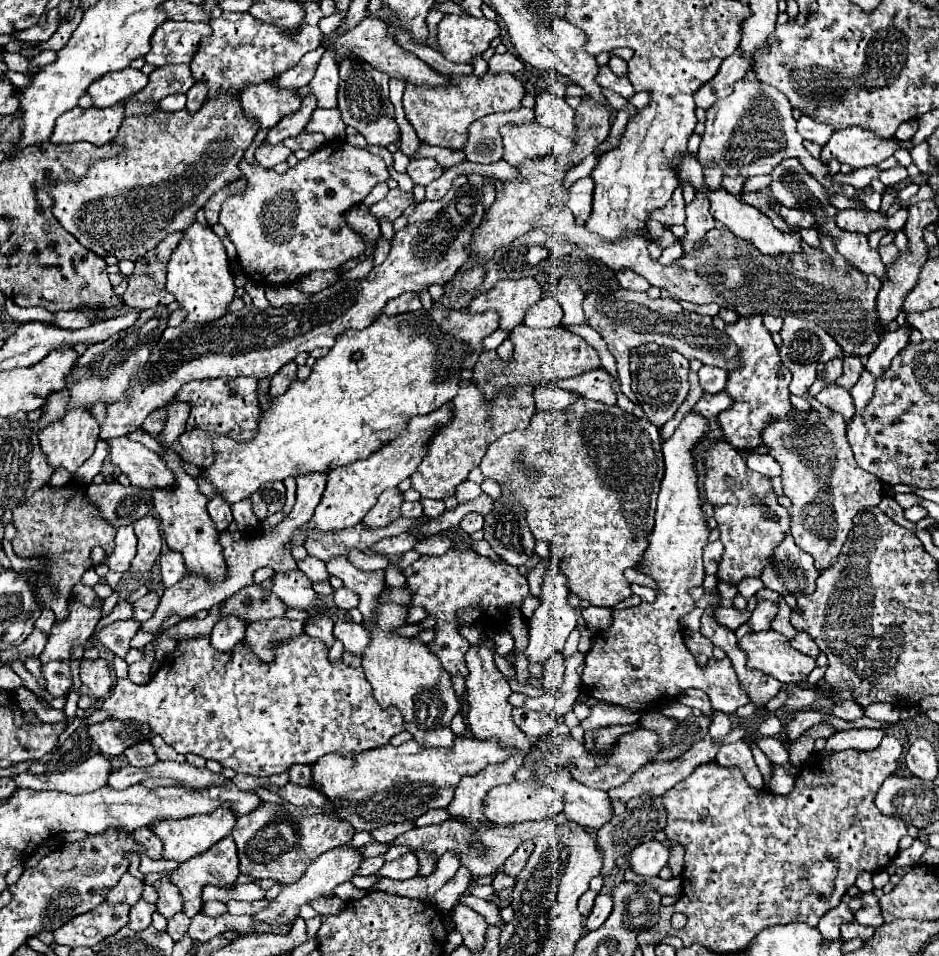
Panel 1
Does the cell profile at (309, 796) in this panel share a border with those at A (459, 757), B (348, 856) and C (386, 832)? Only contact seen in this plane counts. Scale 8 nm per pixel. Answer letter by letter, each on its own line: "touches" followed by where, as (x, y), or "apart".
A: touches (321, 791)
B: apart
C: apart

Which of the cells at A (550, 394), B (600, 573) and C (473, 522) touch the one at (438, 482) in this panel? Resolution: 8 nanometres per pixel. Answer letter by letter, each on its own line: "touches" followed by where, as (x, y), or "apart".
A: touches (533, 400)
B: touches (506, 433)
C: apart

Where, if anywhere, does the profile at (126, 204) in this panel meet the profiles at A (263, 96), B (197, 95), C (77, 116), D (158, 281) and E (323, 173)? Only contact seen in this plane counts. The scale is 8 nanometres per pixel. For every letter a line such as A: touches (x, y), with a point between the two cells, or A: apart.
A: touches (247, 114)
B: touches (197, 108)
C: touches (117, 130)
D: touches (157, 244)
E: touches (238, 167)

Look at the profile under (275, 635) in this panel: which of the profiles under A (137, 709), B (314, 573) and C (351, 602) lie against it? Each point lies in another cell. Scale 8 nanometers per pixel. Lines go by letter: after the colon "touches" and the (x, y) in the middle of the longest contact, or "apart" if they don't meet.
A: touches (274, 648)
B: apart
C: apart

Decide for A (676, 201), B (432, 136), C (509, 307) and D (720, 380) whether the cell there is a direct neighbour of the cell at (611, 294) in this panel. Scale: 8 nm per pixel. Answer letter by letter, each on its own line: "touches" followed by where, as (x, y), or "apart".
A: apart
B: apart
C: apart
D: touches (717, 366)

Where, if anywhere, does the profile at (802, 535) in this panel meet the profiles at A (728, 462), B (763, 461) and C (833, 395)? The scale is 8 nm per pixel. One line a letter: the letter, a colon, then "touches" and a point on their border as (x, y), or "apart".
A: touches (789, 520)
B: touches (777, 463)
C: touches (841, 415)

